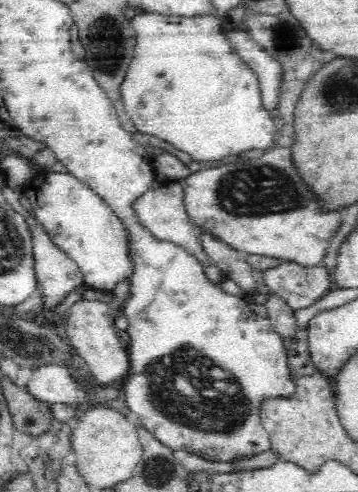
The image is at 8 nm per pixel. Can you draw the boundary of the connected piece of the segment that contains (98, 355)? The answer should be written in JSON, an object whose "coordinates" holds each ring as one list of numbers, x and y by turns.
{"coordinates":[[80,299,71,307,66,320,66,337,72,343,78,356,85,359,93,372,96,384,107,385,121,379,130,368,129,352,121,346,118,329,114,325,115,318,109,312,110,303,96,300]]}

